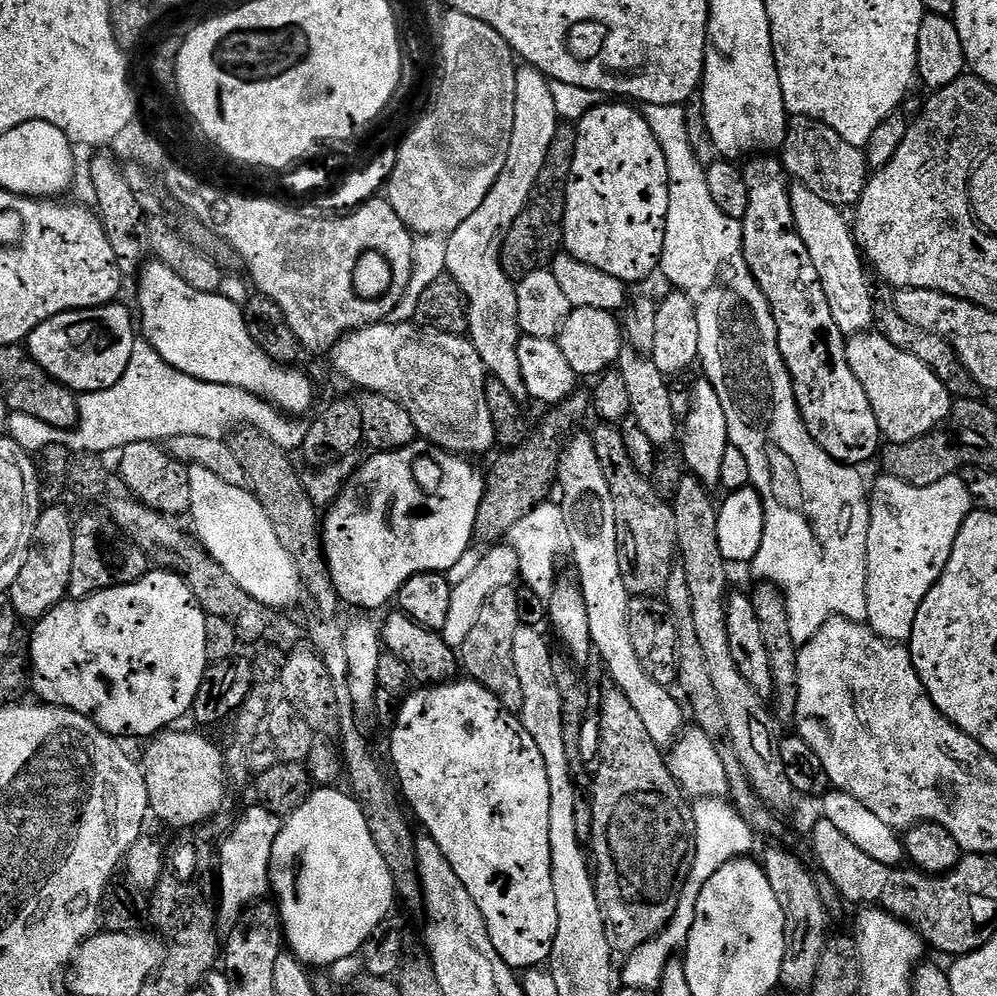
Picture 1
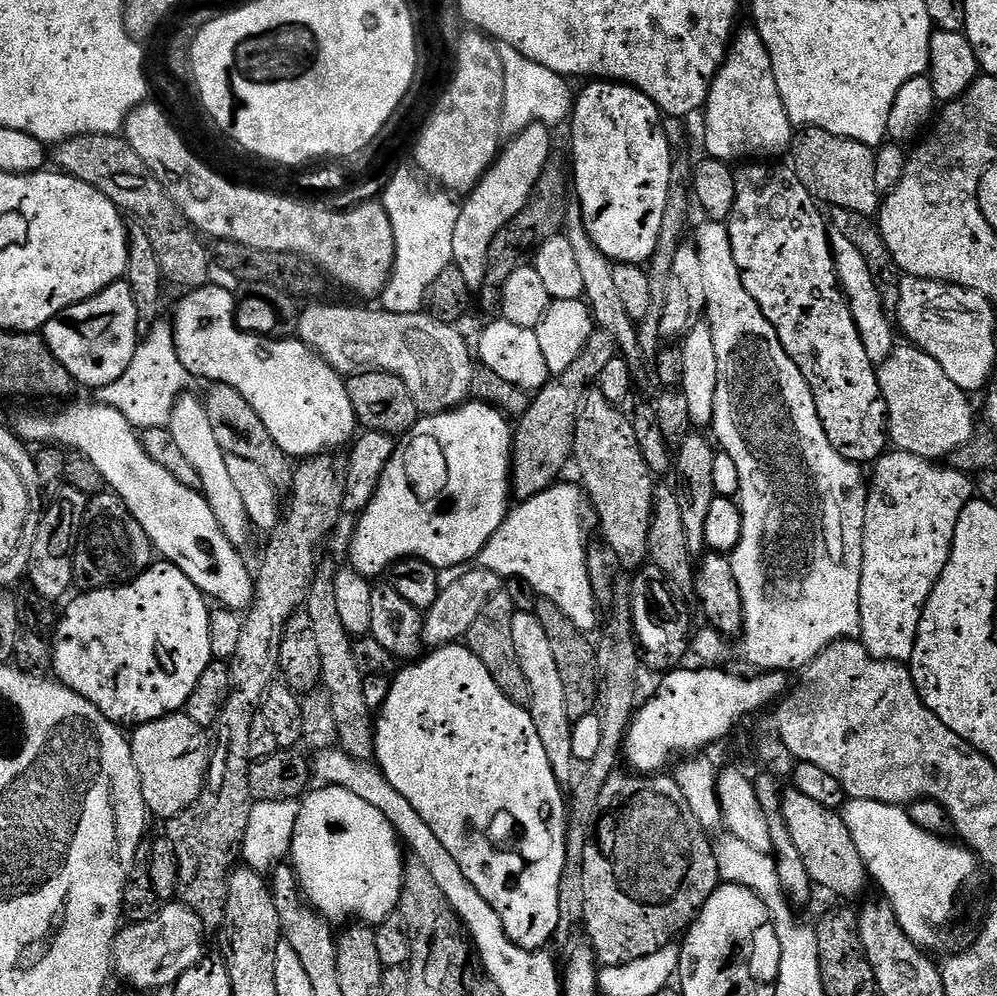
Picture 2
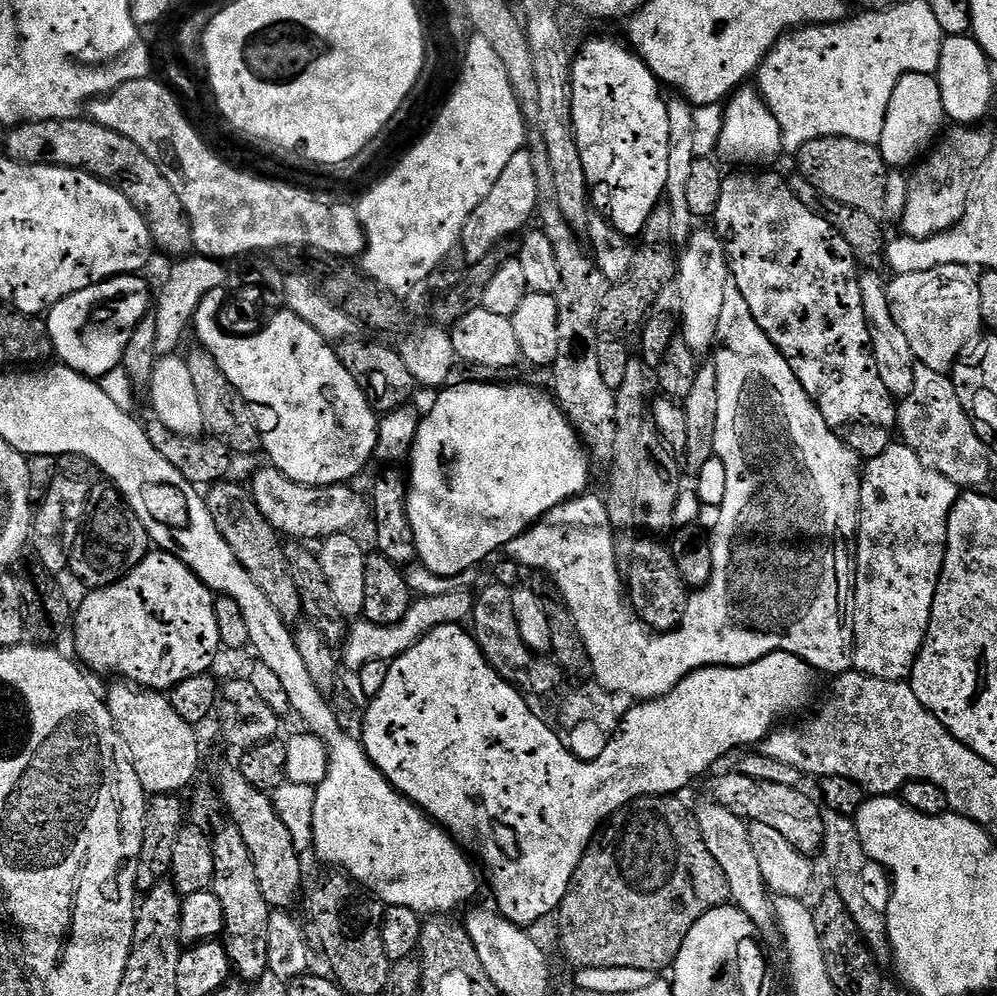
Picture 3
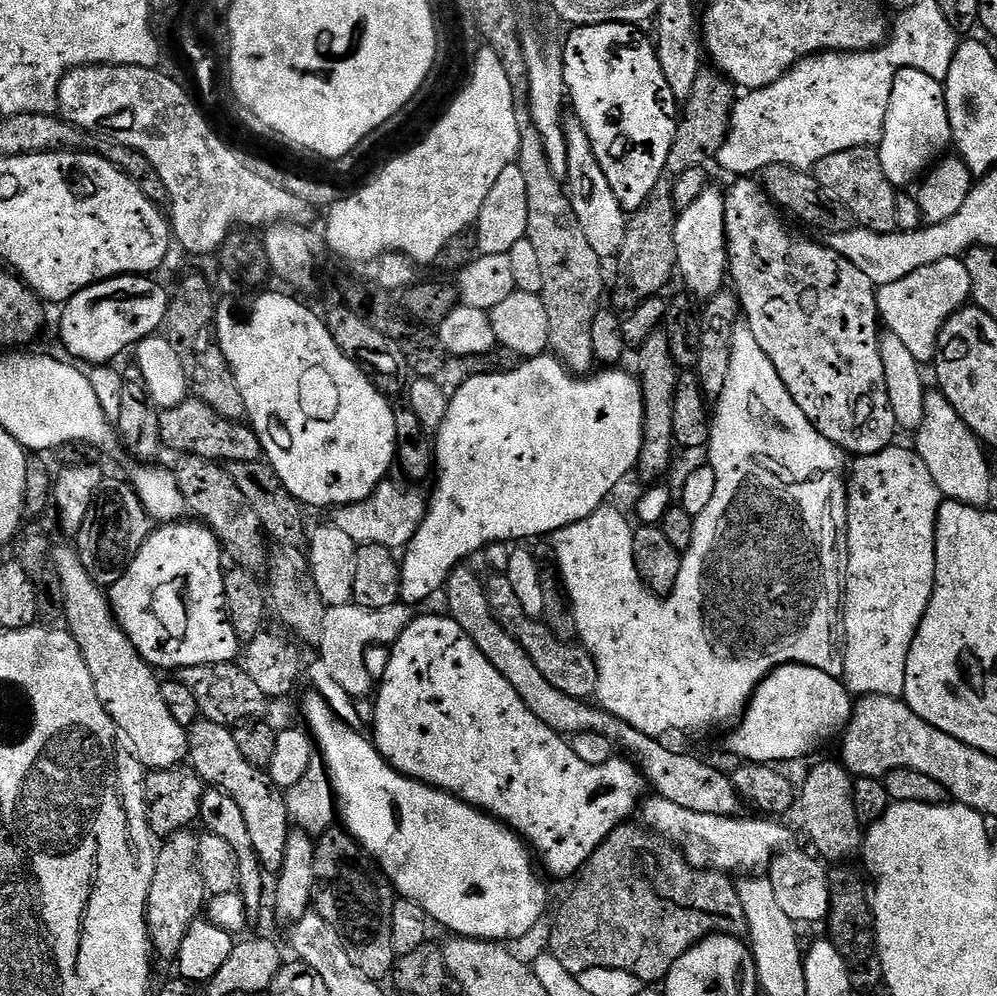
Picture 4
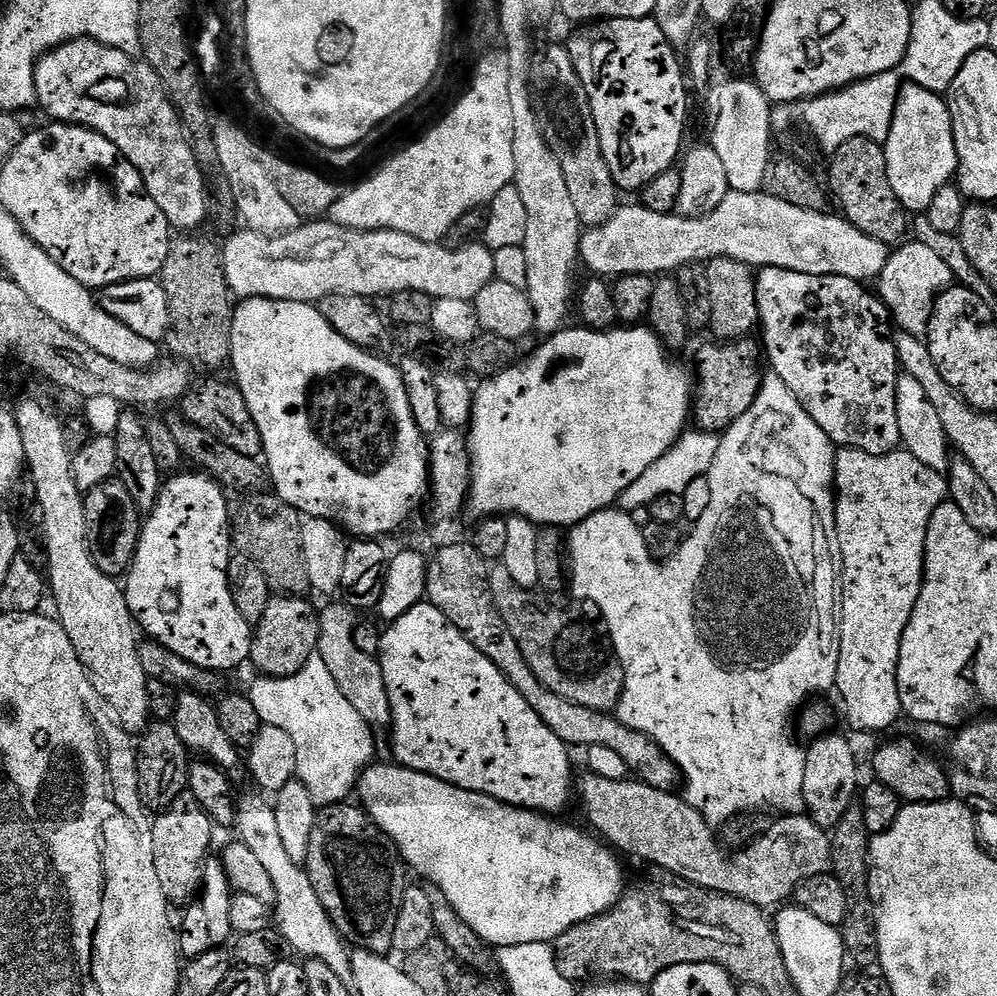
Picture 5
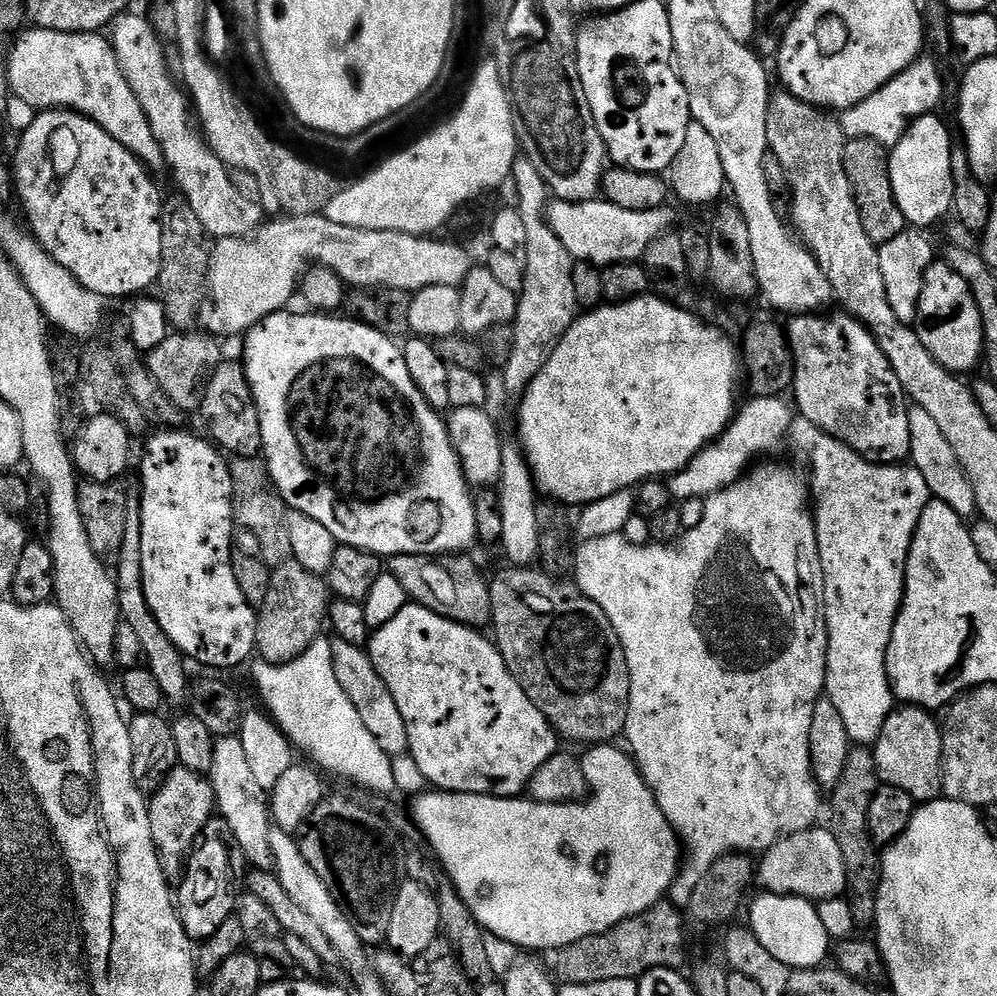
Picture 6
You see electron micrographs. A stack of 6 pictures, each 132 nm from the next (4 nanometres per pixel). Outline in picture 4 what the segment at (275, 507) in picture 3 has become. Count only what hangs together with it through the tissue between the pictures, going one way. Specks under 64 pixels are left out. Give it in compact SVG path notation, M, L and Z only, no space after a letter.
M385 478L360 504L343 504L341 508L331 509L330 523L342 530L356 545L373 544L393 550L407 549L414 538L418 526L422 526L424 515L428 512L429 497L420 486L403 488L400 484L391 484L391 479Z

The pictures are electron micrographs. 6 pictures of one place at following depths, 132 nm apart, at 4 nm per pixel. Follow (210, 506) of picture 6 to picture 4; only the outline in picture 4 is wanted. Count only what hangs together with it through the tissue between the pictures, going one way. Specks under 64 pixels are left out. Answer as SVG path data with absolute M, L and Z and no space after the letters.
M164 522L157 530L149 531L142 550L130 562L126 574L110 588L110 603L116 621L120 624L134 650L147 664L157 670L179 670L203 664L231 664L241 655L242 641L228 617L224 597L226 560L220 540L204 522Z

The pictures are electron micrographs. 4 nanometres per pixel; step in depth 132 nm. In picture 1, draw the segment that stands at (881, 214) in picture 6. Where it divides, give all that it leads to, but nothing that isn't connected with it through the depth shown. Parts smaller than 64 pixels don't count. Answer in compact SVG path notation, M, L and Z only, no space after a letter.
M793 116L789 119L782 163L784 171L795 183L804 184L806 190L814 190L822 202L830 202L841 210L847 209L847 204L848 207L855 206L862 198L870 175L868 159L864 157L862 148L850 146L850 142L846 142L838 130L830 130L830 126L809 116Z

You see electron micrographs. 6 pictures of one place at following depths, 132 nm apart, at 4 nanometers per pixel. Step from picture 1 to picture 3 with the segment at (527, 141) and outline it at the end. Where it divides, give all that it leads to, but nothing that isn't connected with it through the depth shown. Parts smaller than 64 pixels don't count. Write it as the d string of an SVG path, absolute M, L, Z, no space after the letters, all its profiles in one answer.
M521 150L510 158L506 170L502 170L502 178L498 178L498 182L494 182L494 190L490 190L490 194L486 194L486 198L478 206L478 210L474 210L474 214L470 214L470 218L466 222L462 247L469 265L482 262L482 258L486 258L486 254L490 254L497 244L512 238L508 236L514 235L515 232L523 233L529 227L529 225L527 226L528 219L531 216L533 219L537 215L541 200L540 183L534 174L531 151Z

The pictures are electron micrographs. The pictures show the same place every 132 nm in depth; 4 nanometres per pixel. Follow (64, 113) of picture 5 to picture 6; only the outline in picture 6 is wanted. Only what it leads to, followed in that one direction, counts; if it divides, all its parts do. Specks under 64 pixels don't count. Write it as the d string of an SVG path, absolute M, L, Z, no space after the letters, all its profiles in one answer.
M35 26L21 31L15 37L12 57L6 62L11 95L30 102L37 110L67 110L88 116L110 138L133 152L145 168L163 169L164 151L158 146L158 138L154 138L142 102L130 90L111 43L102 37L94 32L55 32Z

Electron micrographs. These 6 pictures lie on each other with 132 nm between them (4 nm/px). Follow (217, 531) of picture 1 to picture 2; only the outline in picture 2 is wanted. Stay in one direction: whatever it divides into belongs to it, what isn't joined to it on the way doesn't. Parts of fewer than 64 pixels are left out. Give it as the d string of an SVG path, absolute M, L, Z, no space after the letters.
M181 395L172 407L172 417L166 425L168 433L174 438L174 443L182 449L182 455L194 466L194 470L198 470L199 491L207 498L210 510L214 510L214 518L218 518L218 526L222 526L226 538L230 538L234 547L247 549L250 528L248 515L242 506L242 498L234 486L234 481L230 479L228 456L222 450L222 446L218 446L218 437L214 434L214 426L210 426L210 414L206 414L203 399L199 395L188 395Z

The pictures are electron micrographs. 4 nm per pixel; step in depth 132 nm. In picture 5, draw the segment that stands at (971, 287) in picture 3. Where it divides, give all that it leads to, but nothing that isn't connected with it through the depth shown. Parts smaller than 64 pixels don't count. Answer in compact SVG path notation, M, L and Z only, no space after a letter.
M904 242L889 255L886 266L878 278L880 284L879 299L884 301L889 317L896 320L895 327L902 332L909 332L912 336L923 337L928 331L928 322L932 317L932 310L936 299L953 287L954 281L950 266L938 258L927 246L915 242Z

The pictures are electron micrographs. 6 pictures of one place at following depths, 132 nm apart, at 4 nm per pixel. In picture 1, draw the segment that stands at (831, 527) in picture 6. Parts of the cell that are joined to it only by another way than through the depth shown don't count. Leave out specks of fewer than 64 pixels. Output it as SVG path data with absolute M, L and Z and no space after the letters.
M880 474L876 485L871 485L868 505L866 623L882 638L907 642L912 638L918 606L930 594L942 570L946 570L958 530L962 530L962 522L974 505L959 475L942 478L934 486L910 486L887 474Z

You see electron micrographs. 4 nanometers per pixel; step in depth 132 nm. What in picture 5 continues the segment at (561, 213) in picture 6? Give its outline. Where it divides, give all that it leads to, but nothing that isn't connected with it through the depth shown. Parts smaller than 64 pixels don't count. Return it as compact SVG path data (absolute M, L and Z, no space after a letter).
M729 190L726 198L722 198L722 202L718 202L718 206L708 216L682 216L679 214L664 215L655 213L645 206L638 208L617 207L614 215L606 221L605 224L600 224L597 228L587 229L580 238L580 260L589 268L589 273L595 274L600 278L619 278L629 276L630 274L642 274L643 276L655 277L657 274L672 274L677 268L684 264L700 264L709 260L717 260L723 256L728 256L731 260L737 260L748 265L753 270L761 268L784 268L787 272L797 272L798 274L810 274L811 276L845 276L851 280L859 280L861 282L875 281L882 274L882 270L886 266L890 255L889 245L878 242L874 238L870 238L866 234L862 234L862 230L855 228L849 220L844 219L843 215L835 214L836 216L828 216L827 211L815 212L814 210L802 210L802 206L790 206L790 202L782 202L782 198L774 198L766 191L758 192L734 192Z

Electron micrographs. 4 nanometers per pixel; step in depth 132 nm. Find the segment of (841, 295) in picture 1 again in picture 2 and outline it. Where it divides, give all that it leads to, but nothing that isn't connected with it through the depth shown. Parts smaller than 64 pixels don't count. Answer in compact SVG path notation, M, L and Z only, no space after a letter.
M833 231L830 236L832 243L832 257L836 263L836 277L840 279L840 290L848 302L848 309L854 318L858 328L858 334L862 338L862 346L866 346L866 358L874 365L888 358L893 348L897 347L898 340L892 337L894 324L890 319L890 312L884 309L884 300L880 297L880 288L872 277L872 268L868 265L866 257L860 253L861 245L857 242L849 242L842 238L842 234Z

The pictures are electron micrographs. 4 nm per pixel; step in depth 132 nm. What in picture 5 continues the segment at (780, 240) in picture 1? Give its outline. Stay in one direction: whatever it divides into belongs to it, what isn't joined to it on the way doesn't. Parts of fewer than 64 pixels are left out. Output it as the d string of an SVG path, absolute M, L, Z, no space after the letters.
M761 268L756 278L756 297L758 298L758 314L760 323L758 333L762 341L762 352L772 363L771 371L798 398L798 402L822 426L822 430L833 444L840 448L857 448L866 454L875 456L885 456L888 452L897 451L901 447L900 431L898 430L898 410L896 409L896 377L898 375L898 361L896 359L896 341L893 333L888 333L889 314L888 309L884 307L884 301L872 296L867 292L865 285L859 280L851 280L845 276L811 276L810 274L798 274L797 272L787 272L784 268Z

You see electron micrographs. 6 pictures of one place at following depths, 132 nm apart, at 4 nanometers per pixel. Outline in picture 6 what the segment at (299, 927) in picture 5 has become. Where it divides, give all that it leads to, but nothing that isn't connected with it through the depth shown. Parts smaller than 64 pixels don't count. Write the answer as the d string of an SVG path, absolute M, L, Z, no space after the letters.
M238 736L219 737L214 743L212 768L208 773L212 789L215 792L217 813L226 821L238 846L242 847L245 861L259 871L272 868L272 851L270 850L269 834L272 829L269 793L251 773L251 765L247 763L246 750Z

